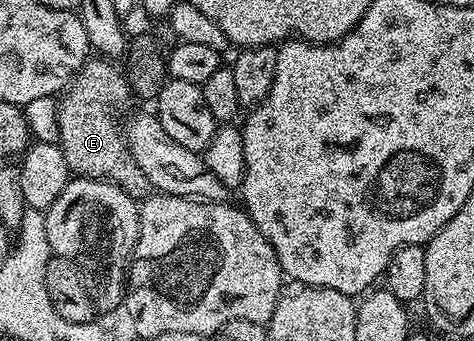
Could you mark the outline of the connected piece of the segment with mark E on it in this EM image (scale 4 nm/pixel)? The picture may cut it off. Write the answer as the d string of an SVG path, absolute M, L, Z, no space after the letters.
M91 57L84 63L83 68L76 73L69 86L62 92L58 100L58 113L60 123L59 148L65 153L65 161L69 169L76 176L84 179L103 179L107 183L112 183L132 197L143 197L152 190L150 181L141 173L141 165L133 161L133 153L129 149L124 132L121 130L121 123L115 120L115 106L122 99L130 100L132 93L127 85L126 74L114 67L114 62L103 57Z

